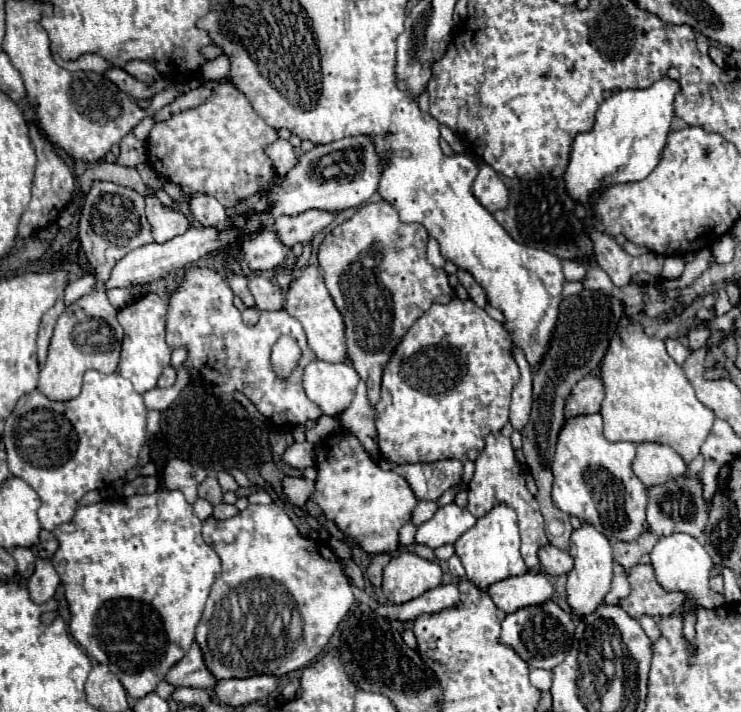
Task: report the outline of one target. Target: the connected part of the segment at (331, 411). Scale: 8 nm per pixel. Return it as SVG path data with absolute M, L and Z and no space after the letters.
M313 360L305 368L303 386L307 396L321 406L323 414L337 416L349 408L355 388L359 384L359 374L347 362L325 362Z

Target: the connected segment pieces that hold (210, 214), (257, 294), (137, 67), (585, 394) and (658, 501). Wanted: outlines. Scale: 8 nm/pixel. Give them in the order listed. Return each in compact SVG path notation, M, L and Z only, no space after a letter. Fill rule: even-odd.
M207 194L189 196L189 210L199 224L217 226L217 228L223 226L225 214L227 214L227 210L213 196L207 196Z
M247 274L247 284L255 298L255 306L259 310L281 310L283 308L283 294L277 284L273 284L271 280L259 274Z
M131 60L131 62L127 62L125 70L131 76L135 76L137 80L143 80L143 82L153 82L155 76L157 76L157 70L149 62L143 62L143 60Z
M589 374L581 382L573 386L565 400L565 420L577 418L577 416L589 416L597 414L601 400L603 400L603 384L599 376Z
M679 478L677 482L667 482L665 486L649 488L647 504L647 524L651 532L659 536L669 536L675 532L685 532L693 538L699 538L707 526L707 508L703 500L703 488L699 478Z

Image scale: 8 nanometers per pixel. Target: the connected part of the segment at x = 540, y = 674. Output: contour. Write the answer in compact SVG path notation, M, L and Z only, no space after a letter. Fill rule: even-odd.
M531 670L531 684L537 688L549 688L549 678L551 674L547 670Z

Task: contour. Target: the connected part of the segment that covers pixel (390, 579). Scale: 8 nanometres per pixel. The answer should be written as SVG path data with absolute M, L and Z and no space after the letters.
M401 552L383 570L383 594L389 602L403 604L439 586L441 578L439 564L423 560L413 552Z

